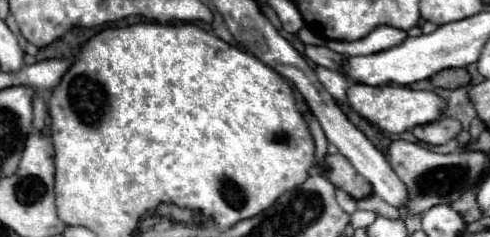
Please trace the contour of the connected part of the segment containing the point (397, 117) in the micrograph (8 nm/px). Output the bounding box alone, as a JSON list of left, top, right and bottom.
[346,84,446,134]

